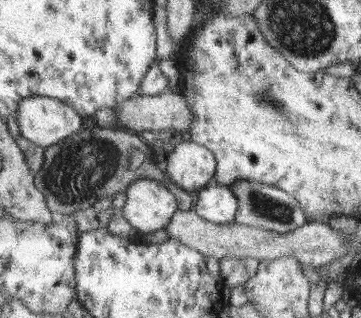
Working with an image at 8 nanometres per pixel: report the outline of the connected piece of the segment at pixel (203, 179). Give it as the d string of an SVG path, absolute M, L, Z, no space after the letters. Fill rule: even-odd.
M182 141L164 168L173 182L195 196L204 187L215 183L217 158L210 148L200 143Z

